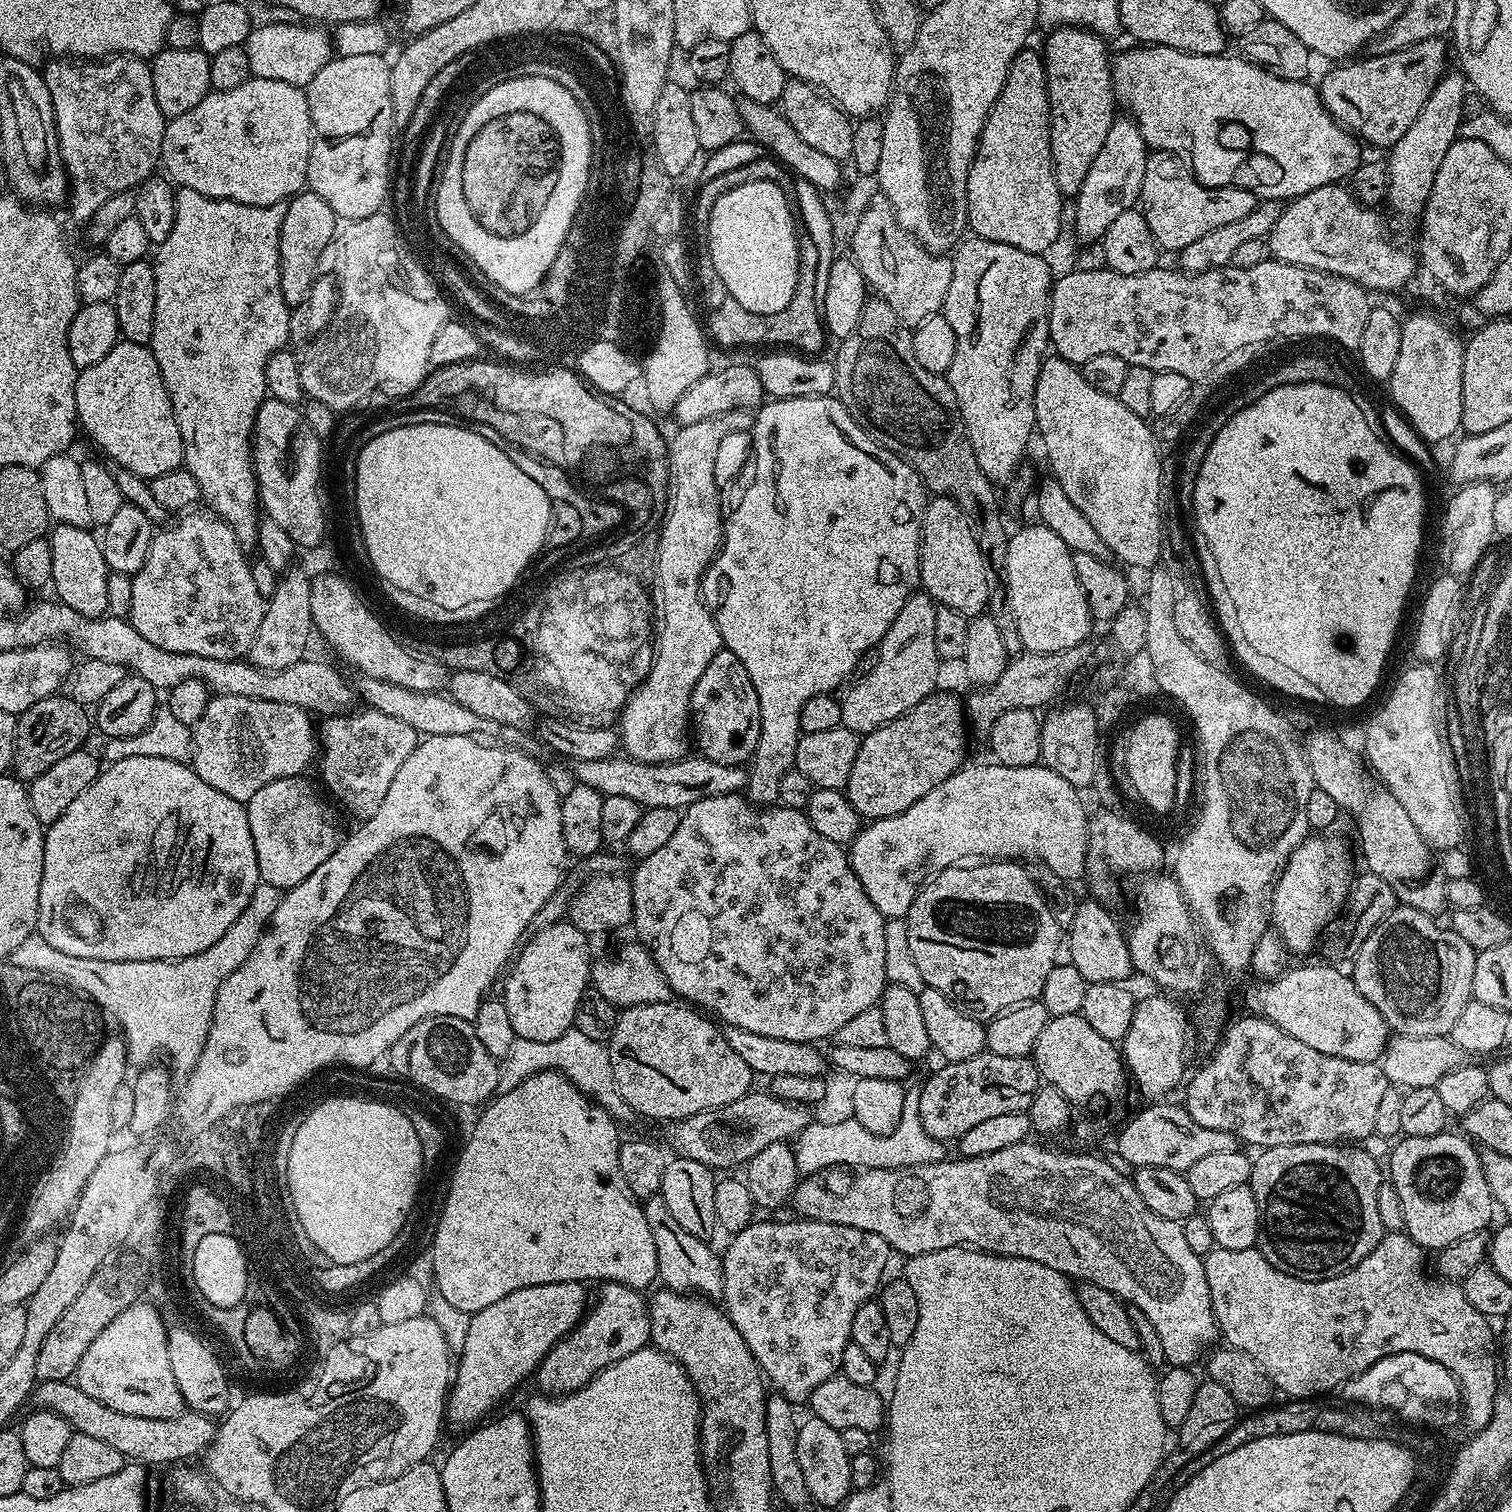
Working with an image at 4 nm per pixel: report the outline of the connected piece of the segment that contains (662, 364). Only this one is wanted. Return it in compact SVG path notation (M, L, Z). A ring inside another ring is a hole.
M664 280L664 318L661 337L651 345L652 353L642 360L642 385L644 384L645 390L648 391L649 402L660 412L666 411L667 408L668 411L675 409L678 398L682 398L682 394L686 394L686 390L694 386L694 382L707 376L710 371L709 341L702 331L701 321L700 324L696 321L696 316L684 296L685 289L678 287L674 280Z

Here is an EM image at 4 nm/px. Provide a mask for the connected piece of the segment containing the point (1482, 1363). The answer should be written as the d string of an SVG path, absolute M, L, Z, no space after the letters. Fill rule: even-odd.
M1392 1230L1380 1239L1370 1254L1366 1254L1366 1258L1362 1258L1362 1262L1358 1262L1358 1266L1337 1276L1293 1276L1275 1268L1259 1247L1246 1250L1215 1247L1203 1261L1219 1335L1228 1339L1225 1340L1227 1347L1250 1354L1273 1385L1285 1392L1285 1397L1312 1398L1315 1392L1339 1389L1345 1381L1366 1371L1383 1356L1412 1351L1436 1359L1451 1370L1460 1385L1464 1420L1472 1430L1479 1430L1490 1422L1490 1414L1494 1414L1498 1391L1498 1356L1492 1353L1492 1328L1488 1325L1491 1323L1489 1317L1466 1302L1459 1283L1435 1275L1427 1276L1424 1256L1425 1249L1418 1247L1407 1234Z

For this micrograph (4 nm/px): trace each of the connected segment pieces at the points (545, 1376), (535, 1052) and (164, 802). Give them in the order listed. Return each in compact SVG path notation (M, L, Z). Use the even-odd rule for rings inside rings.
M607 1282L601 1283L599 1288L600 1293L594 1296L595 1303L585 1311L575 1330L567 1332L536 1369L534 1381L541 1393L551 1397L569 1396L579 1388L586 1387L596 1375L614 1362L622 1362L622 1358L649 1347L650 1318L645 1293L624 1284Z
M575 1026L569 1028L566 1034L562 1034L562 1038L554 1038L554 1042L530 1042L530 1038L521 1036L513 1038L506 1058L500 1063L500 1077L496 1091L501 1093L514 1090L514 1086L518 1086L523 1080L539 1072L561 1072L588 1099L595 1104L601 1104L611 1114L613 1120L623 1122L633 1119L632 1107L626 1102L626 1098L622 1098L612 1077L608 1045L594 1042L594 1038L582 1034L582 1030L578 1030Z
M127 757L122 761L109 763L101 771L100 777L74 802L70 802L66 814L58 822L47 825L44 833L44 865L42 866L42 886L38 898L38 918L36 932L62 954L74 954L74 958L98 958L102 962L126 962L127 960L181 960L202 950L212 950L214 942L238 922L242 910L252 901L252 895L261 884L258 858L254 850L254 838L250 834L248 809L243 803L206 786L202 778L187 763L171 761L167 758Z

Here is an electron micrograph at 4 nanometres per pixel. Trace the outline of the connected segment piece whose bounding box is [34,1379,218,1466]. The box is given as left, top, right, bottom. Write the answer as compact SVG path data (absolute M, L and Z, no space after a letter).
M71 1379L58 1381L39 1381L34 1392L34 1400L45 1412L61 1416L73 1432L81 1432L90 1438L107 1442L113 1450L124 1456L125 1461L135 1462L141 1466L148 1464L168 1464L176 1466L181 1462L192 1462L203 1457L212 1445L218 1424L211 1416L203 1416L200 1412L185 1410L174 1418L138 1418L138 1414L122 1414L122 1410L110 1410L110 1406L102 1406L98 1398L90 1398L86 1390L82 1390Z

